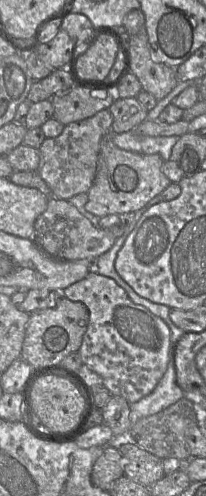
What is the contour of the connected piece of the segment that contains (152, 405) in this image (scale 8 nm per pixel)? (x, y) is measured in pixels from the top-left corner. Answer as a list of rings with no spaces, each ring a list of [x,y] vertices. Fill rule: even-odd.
[[[171,359],[168,368],[155,389],[139,401],[130,404],[131,427],[140,419],[154,415],[185,396],[176,382],[176,370]]]

